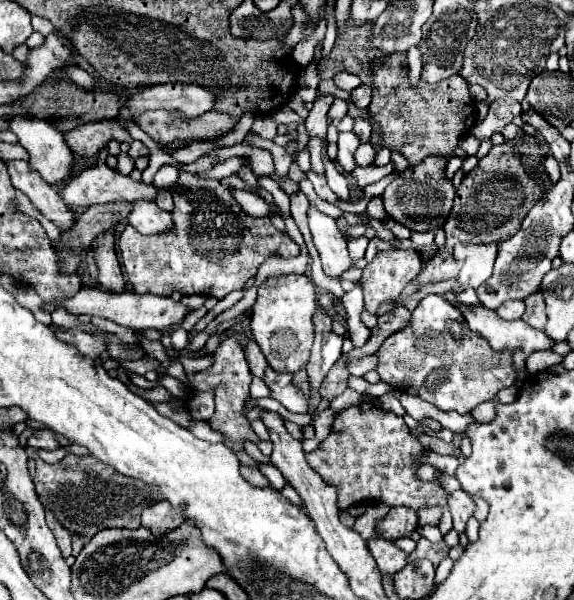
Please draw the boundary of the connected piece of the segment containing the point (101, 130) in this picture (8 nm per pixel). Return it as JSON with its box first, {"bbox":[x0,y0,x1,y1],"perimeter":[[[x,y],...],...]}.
{"bbox":[64,113,132,157],"perimeter":[[[120,113],[112,119],[104,119],[98,123],[86,123],[80,125],[72,131],[68,131],[64,135],[66,145],[72,149],[72,153],[76,153],[78,157],[94,157],[100,149],[104,149],[108,145],[110,139],[116,139],[120,143],[132,143],[130,133],[122,127],[122,121],[126,117],[122,117]]]}

